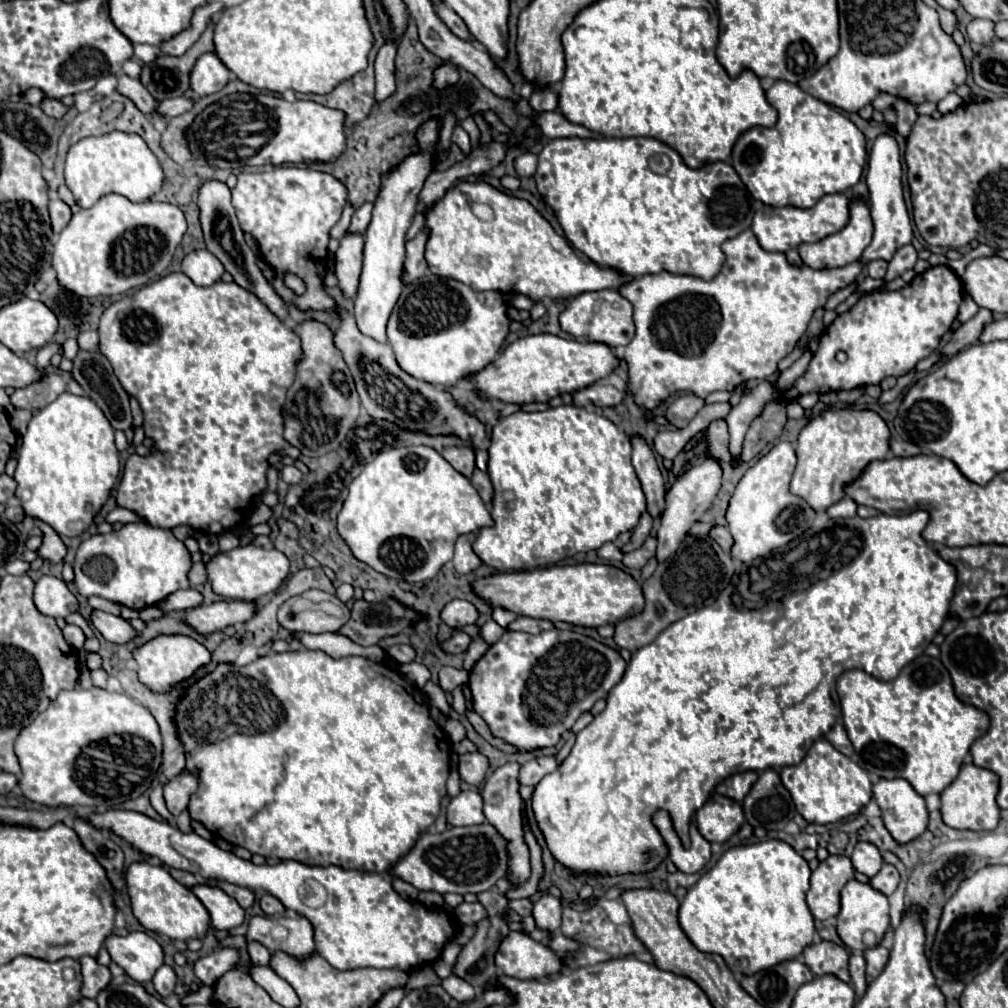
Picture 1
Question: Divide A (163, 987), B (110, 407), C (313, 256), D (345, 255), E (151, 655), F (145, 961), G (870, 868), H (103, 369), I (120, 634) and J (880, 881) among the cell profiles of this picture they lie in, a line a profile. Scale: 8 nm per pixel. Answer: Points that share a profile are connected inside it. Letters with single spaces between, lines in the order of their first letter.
A
B H
C
D
E
F
G
I
J

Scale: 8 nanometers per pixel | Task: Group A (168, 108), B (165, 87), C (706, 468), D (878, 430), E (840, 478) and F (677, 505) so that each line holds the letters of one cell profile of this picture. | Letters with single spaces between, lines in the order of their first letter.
A
B
C F
D E

